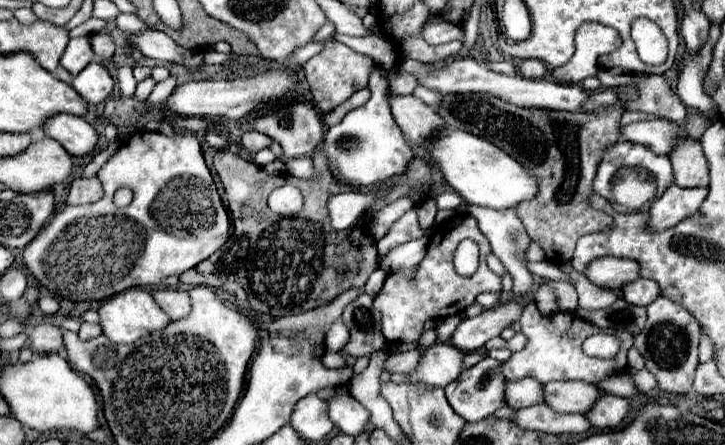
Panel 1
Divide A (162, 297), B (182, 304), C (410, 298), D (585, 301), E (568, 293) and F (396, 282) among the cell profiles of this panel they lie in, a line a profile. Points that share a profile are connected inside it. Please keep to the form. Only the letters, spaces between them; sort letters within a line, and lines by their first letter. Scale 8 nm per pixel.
A B
C F
D
E

